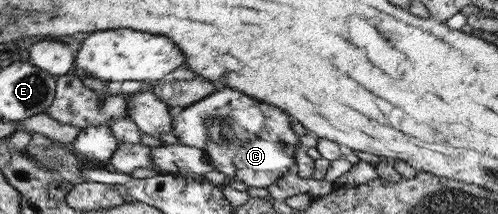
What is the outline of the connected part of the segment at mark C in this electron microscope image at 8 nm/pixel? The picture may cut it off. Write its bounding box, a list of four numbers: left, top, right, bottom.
[169,86,299,188]

